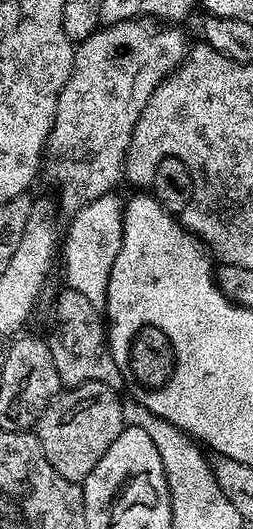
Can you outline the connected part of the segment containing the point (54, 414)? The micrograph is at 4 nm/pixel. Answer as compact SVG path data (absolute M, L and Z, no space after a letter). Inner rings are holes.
M84 382L75 388L66 388L44 410L38 419L36 435L48 462L64 478L75 482L86 479L88 474L104 458L108 446L120 438L125 425L123 397L115 389L100 382Z

